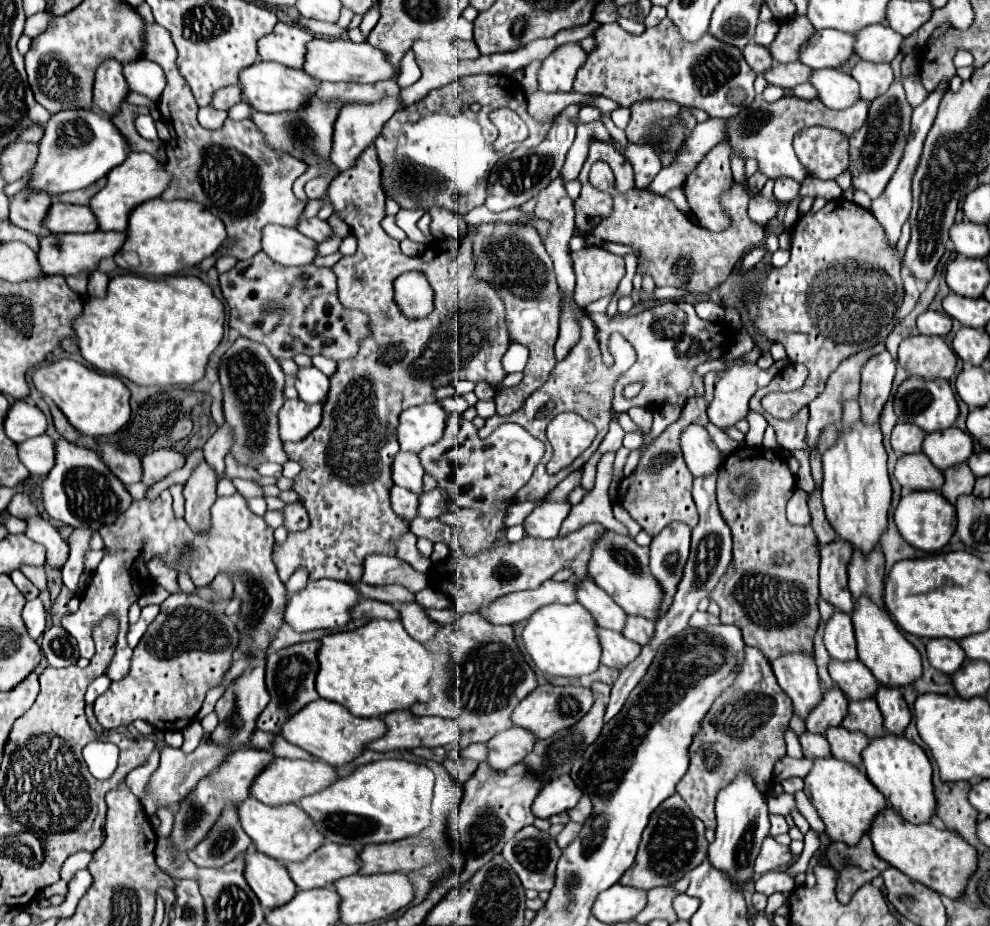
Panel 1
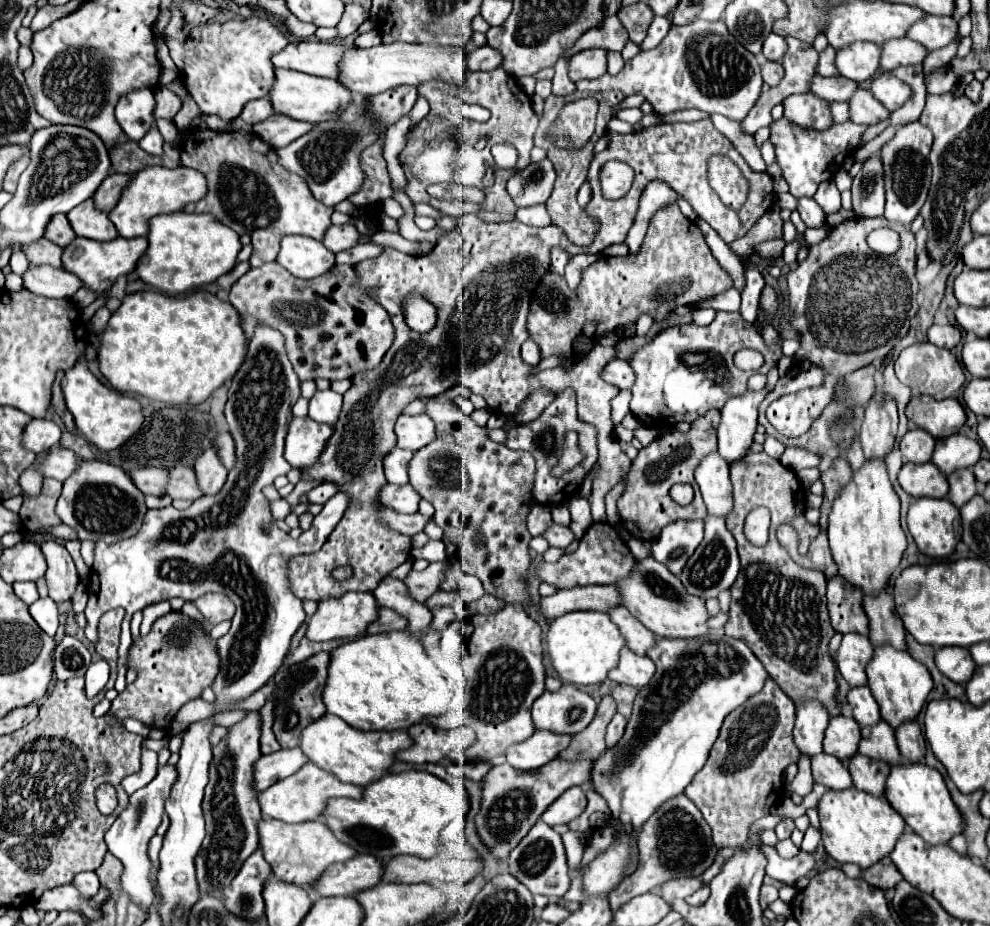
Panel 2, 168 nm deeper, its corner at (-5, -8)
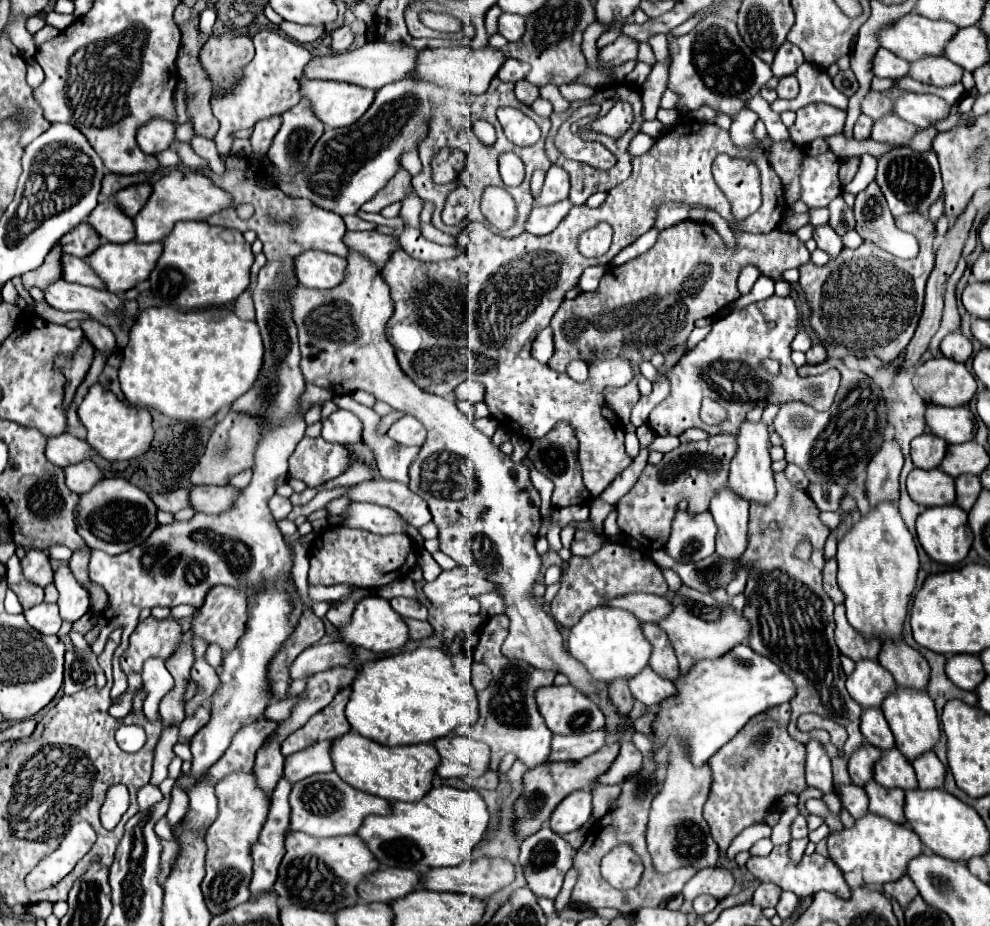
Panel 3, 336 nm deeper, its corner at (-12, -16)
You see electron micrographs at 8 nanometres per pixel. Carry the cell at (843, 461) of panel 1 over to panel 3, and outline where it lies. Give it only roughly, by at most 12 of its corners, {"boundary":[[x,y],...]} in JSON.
{"boundary":[[882,502],[838,542],[848,622],[898,642],[918,552]]}

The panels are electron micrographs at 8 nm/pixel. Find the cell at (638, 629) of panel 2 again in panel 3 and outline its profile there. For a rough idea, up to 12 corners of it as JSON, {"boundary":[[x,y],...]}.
{"boundary":[[642,624],[652,642],[650,668],[668,680],[678,680],[678,660],[666,632]]}

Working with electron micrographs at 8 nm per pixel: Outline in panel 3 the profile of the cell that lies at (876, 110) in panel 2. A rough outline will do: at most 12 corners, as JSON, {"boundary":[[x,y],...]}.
{"boundary":[[896,114],[874,122],[872,140],[908,146],[916,126]]}

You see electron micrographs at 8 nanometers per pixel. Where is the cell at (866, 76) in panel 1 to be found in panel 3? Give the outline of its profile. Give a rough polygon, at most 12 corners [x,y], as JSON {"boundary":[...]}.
{"boundary":[[902,92],[894,112],[918,128],[948,118],[934,94]]}

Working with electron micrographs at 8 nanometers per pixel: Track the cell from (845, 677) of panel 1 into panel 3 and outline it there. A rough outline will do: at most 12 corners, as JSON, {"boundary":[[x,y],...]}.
{"boundary":[[880,708],[864,710],[860,728],[868,744],[894,746]]}

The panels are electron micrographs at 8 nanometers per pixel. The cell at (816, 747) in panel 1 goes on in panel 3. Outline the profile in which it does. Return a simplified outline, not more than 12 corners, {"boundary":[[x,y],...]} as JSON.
{"boundary":[[854,784],[842,786],[838,798],[854,818],[868,814],[868,796]]}

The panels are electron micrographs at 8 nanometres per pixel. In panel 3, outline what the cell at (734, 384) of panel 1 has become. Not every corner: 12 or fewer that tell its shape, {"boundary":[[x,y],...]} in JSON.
{"boundary":[[740,426],[728,488],[770,504],[776,498],[770,432]]}

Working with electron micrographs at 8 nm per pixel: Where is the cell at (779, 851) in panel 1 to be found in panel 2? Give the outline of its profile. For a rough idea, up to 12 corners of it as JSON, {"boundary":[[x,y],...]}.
{"boundary":[[765,846],[767,876],[789,886],[815,866],[813,856],[799,852],[781,858]]}

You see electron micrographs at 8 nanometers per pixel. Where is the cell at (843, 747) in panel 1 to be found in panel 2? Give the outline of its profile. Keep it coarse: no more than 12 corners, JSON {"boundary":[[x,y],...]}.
{"boundary":[[861,754],[847,760],[853,786],[873,796],[885,790],[889,764]]}

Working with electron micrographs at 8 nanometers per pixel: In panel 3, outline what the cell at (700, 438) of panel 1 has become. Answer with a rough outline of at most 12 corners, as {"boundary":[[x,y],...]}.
{"boundary":[[722,488],[710,512],[716,554],[738,562],[748,548],[748,502]]}

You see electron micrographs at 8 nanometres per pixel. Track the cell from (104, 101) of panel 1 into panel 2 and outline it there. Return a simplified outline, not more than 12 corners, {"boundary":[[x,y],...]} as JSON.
{"boundary":[[153,90],[119,98],[115,118],[131,140],[155,122]]}

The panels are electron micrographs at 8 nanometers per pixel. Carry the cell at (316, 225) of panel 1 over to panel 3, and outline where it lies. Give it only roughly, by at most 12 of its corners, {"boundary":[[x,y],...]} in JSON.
{"boundary":[[346,232],[350,250],[364,254],[380,268],[398,248],[394,236]]}

